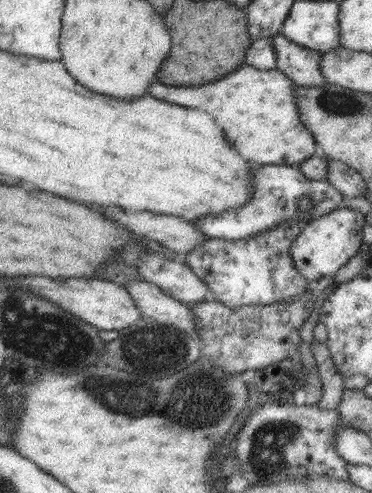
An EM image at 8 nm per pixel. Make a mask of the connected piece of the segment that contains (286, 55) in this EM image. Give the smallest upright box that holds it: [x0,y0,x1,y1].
[270,34,326,87]

